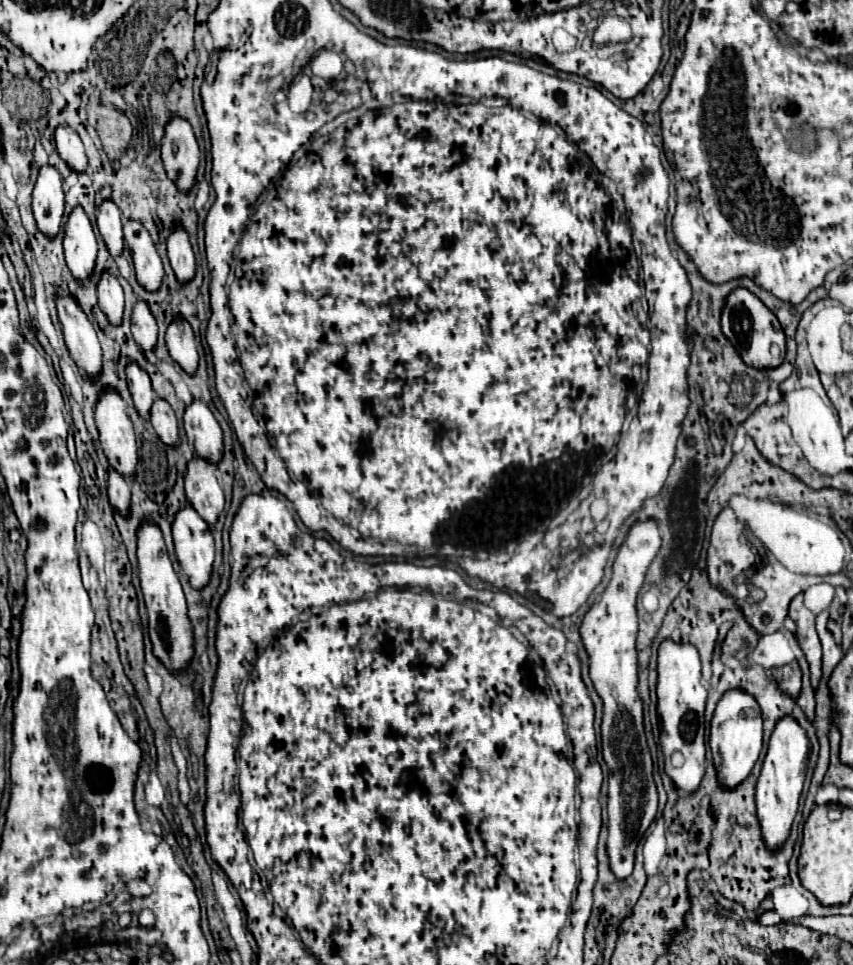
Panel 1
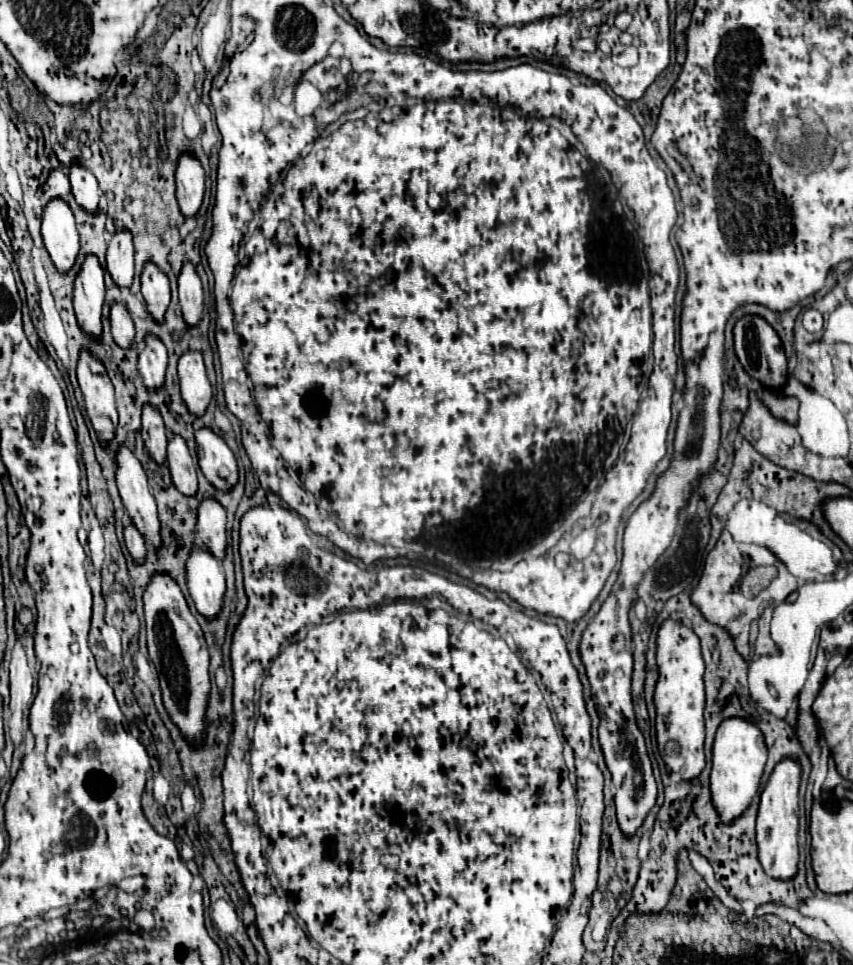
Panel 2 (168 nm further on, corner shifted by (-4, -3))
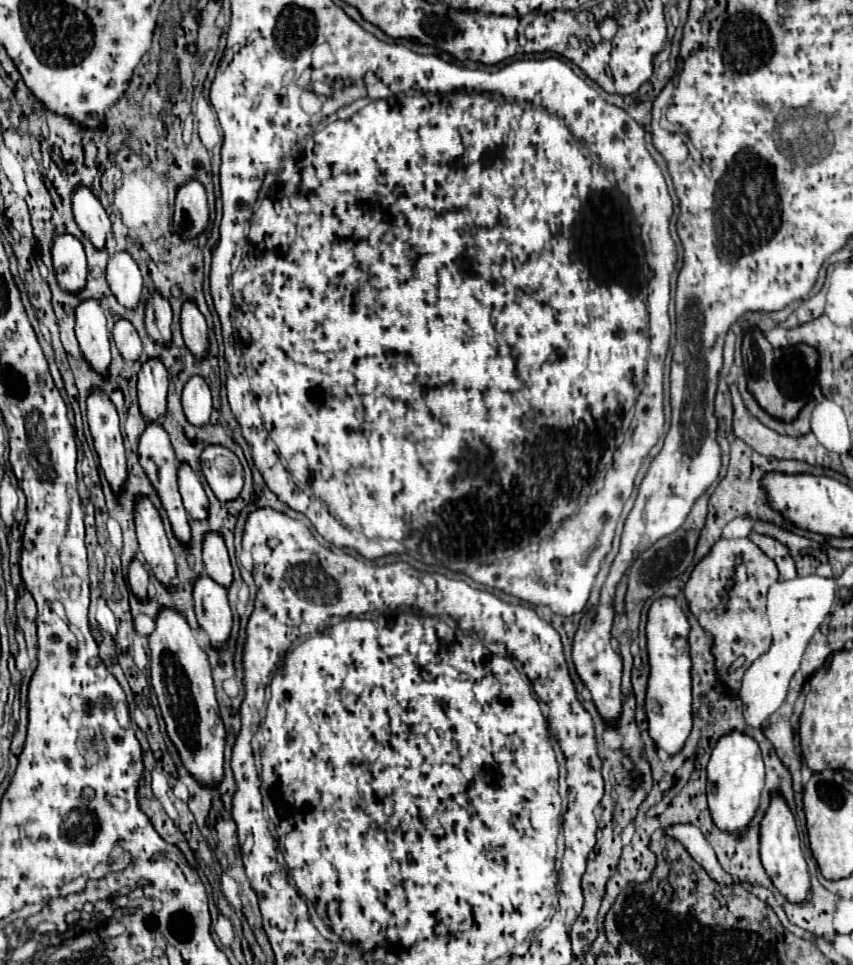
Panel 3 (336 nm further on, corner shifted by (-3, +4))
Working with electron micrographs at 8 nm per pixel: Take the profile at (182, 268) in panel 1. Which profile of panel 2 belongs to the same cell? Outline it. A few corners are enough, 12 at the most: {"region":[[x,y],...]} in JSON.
{"region":[[186,260],[178,276],[186,324],[202,316],[202,282]]}

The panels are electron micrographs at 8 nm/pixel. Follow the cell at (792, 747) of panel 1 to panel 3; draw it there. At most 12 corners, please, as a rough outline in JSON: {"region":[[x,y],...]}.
{"region":[[775,795],[761,821],[761,863],[791,903],[811,891],[795,817]]}

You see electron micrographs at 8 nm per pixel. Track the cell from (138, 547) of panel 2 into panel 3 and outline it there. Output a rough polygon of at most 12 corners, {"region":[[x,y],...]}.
{"region":[[131,561],[127,581],[139,601],[147,601],[149,573]]}

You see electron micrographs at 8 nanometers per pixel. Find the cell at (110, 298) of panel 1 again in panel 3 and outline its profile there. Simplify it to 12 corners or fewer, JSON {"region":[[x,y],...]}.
{"region":[[127,319],[115,323],[113,339],[125,361],[139,361],[141,339]]}

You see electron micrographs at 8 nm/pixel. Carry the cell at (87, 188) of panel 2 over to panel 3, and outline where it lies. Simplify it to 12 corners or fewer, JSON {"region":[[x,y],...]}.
{"region":[[87,187],[75,191],[75,223],[105,249],[111,221]]}

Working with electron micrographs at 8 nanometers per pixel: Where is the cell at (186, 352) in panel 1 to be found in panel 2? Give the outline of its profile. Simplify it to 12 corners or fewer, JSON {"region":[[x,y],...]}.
{"region":[[202,352],[178,360],[182,400],[200,416],[212,398]]}

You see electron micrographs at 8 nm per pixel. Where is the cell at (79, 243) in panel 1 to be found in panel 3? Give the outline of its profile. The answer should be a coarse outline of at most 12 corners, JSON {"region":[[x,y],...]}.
{"region":[[97,299],[77,309],[75,333],[85,361],[109,375],[111,351]]}

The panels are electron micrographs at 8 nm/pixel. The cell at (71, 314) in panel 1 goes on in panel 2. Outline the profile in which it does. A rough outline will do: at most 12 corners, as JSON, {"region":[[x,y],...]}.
{"region":[[82,350],[78,384],[100,440],[118,424],[104,364]]}

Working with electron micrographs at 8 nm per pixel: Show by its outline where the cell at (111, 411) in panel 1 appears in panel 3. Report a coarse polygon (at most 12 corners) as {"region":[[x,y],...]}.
{"region":[[147,497],[135,503],[139,553],[169,587],[175,557],[161,517]]}

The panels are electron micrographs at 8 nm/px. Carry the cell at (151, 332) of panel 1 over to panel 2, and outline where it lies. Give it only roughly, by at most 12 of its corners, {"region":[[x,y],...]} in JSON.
{"region":[[144,336],[138,372],[148,390],[164,382],[166,346]]}

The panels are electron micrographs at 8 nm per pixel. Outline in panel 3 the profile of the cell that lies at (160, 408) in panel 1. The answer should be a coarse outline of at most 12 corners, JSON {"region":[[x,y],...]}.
{"region":[[179,465],[179,491],[191,519],[207,519],[209,501],[193,469]]}

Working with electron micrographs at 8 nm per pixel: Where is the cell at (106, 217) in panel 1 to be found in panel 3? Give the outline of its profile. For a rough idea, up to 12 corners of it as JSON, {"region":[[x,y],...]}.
{"region":[[113,253],[107,283],[119,305],[137,309],[143,277],[129,253]]}

